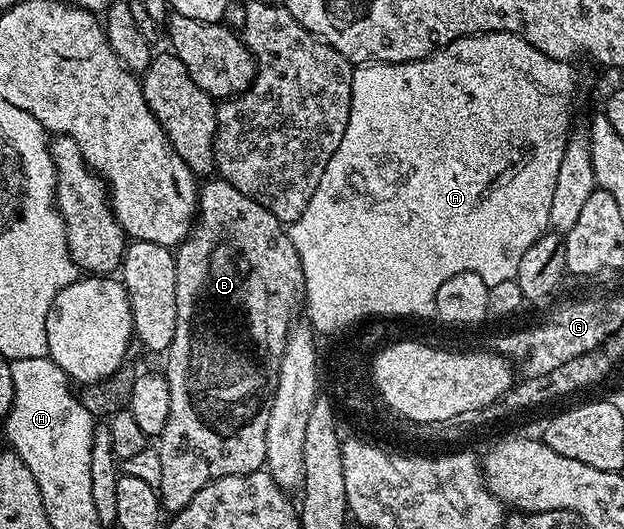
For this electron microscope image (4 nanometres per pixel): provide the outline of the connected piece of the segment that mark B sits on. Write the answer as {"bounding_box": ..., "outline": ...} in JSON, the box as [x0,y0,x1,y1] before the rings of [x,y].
{"bounding_box":[156,176,304,512],"outline":[[[221,176],[211,177],[201,183],[198,191],[198,212],[194,216],[194,224],[190,234],[179,242],[174,250],[174,263],[176,264],[176,336],[172,336],[172,344],[164,351],[166,367],[164,373],[168,380],[168,392],[172,392],[172,408],[168,412],[168,424],[164,424],[164,432],[157,439],[156,449],[160,456],[160,484],[156,487],[163,511],[177,512],[183,510],[210,482],[215,482],[224,476],[237,474],[251,474],[263,469],[266,464],[266,433],[268,432],[268,412],[272,408],[272,400],[276,392],[276,384],[280,376],[280,360],[284,356],[286,337],[292,323],[295,321],[294,313],[299,313],[304,302],[304,272],[300,256],[292,244],[287,227],[268,208],[256,204],[244,192],[232,188]]]}

